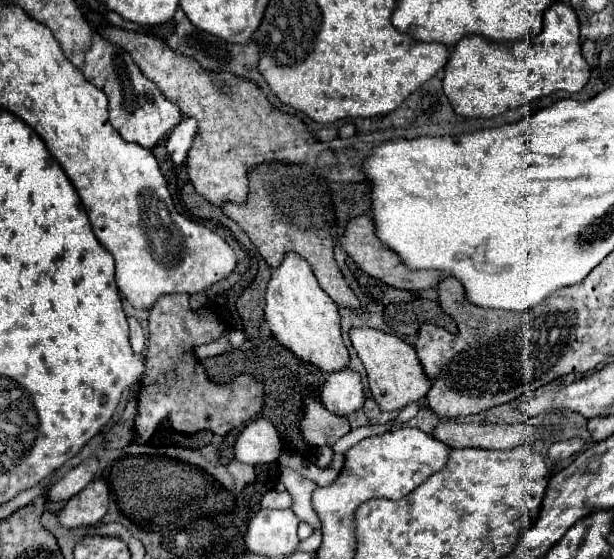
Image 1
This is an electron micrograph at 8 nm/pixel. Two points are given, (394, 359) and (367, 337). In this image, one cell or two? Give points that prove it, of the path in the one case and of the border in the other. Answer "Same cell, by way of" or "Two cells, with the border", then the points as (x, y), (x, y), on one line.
Same cell, by way of (371, 342)

